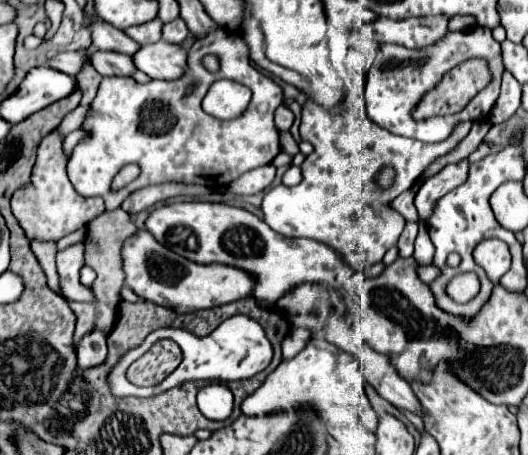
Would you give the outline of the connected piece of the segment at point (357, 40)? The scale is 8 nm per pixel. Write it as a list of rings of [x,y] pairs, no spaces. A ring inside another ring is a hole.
[[[445,16],[407,20],[377,18],[363,32],[349,36],[347,44],[339,46],[337,38],[331,38],[331,64],[345,80],[347,98],[341,114],[321,110],[321,106],[311,100],[305,102],[301,138],[311,142],[315,150],[303,162],[303,180],[293,188],[275,186],[263,196],[263,220],[277,234],[323,242],[353,270],[365,270],[381,262],[385,252],[397,244],[405,220],[391,208],[391,200],[409,190],[437,156],[451,152],[469,134],[472,122],[459,123],[445,142],[415,142],[371,122],[361,104],[361,90],[365,88],[365,76],[375,60],[379,44],[395,42],[407,48],[423,48],[447,34],[447,22]],[[359,44],[365,52],[359,52]],[[383,166],[391,166],[397,172],[395,184],[389,190],[381,190],[375,184],[375,174]]]

